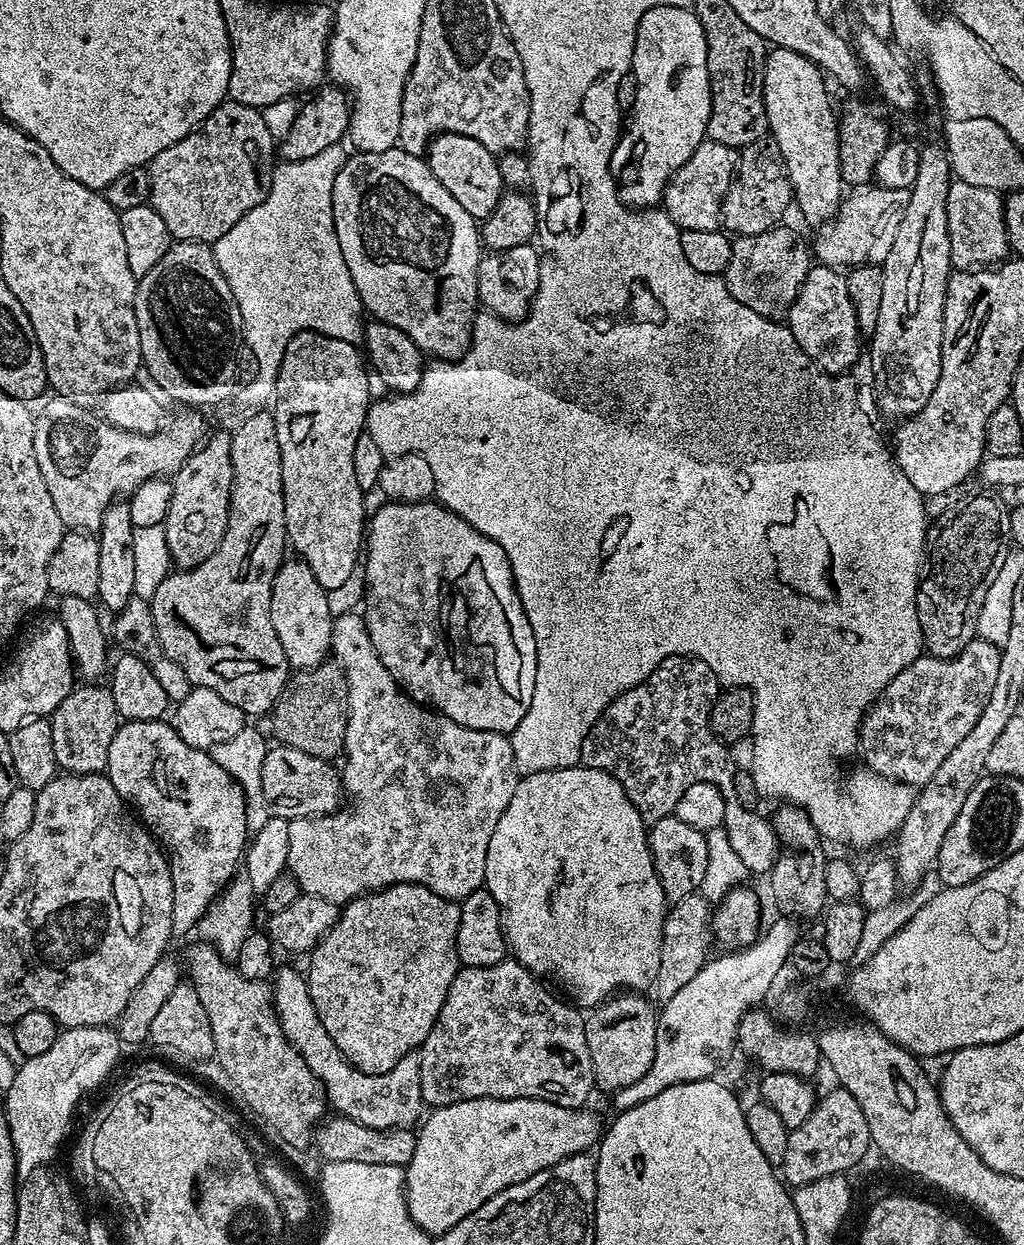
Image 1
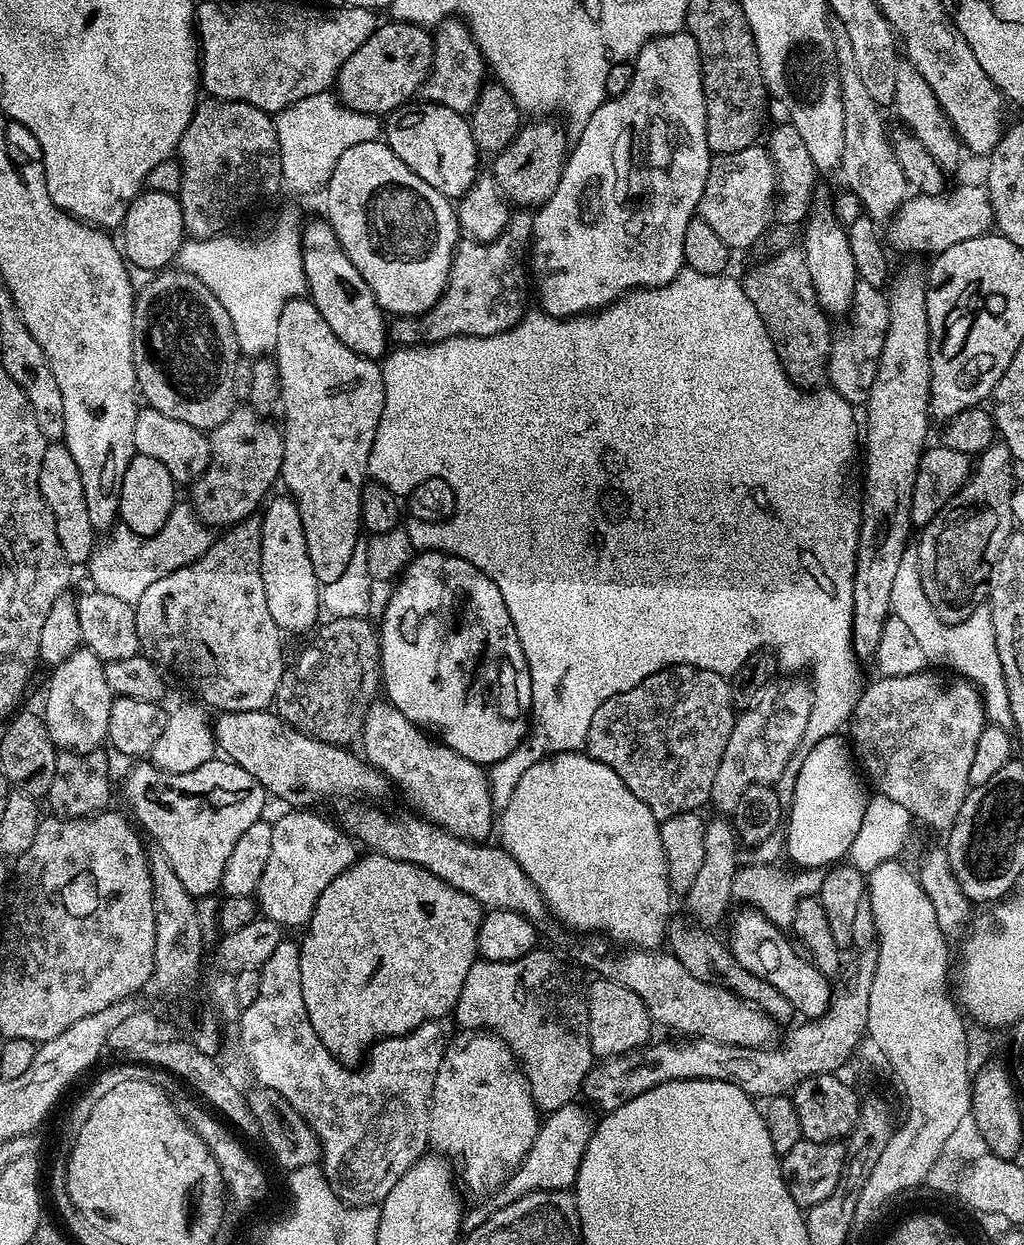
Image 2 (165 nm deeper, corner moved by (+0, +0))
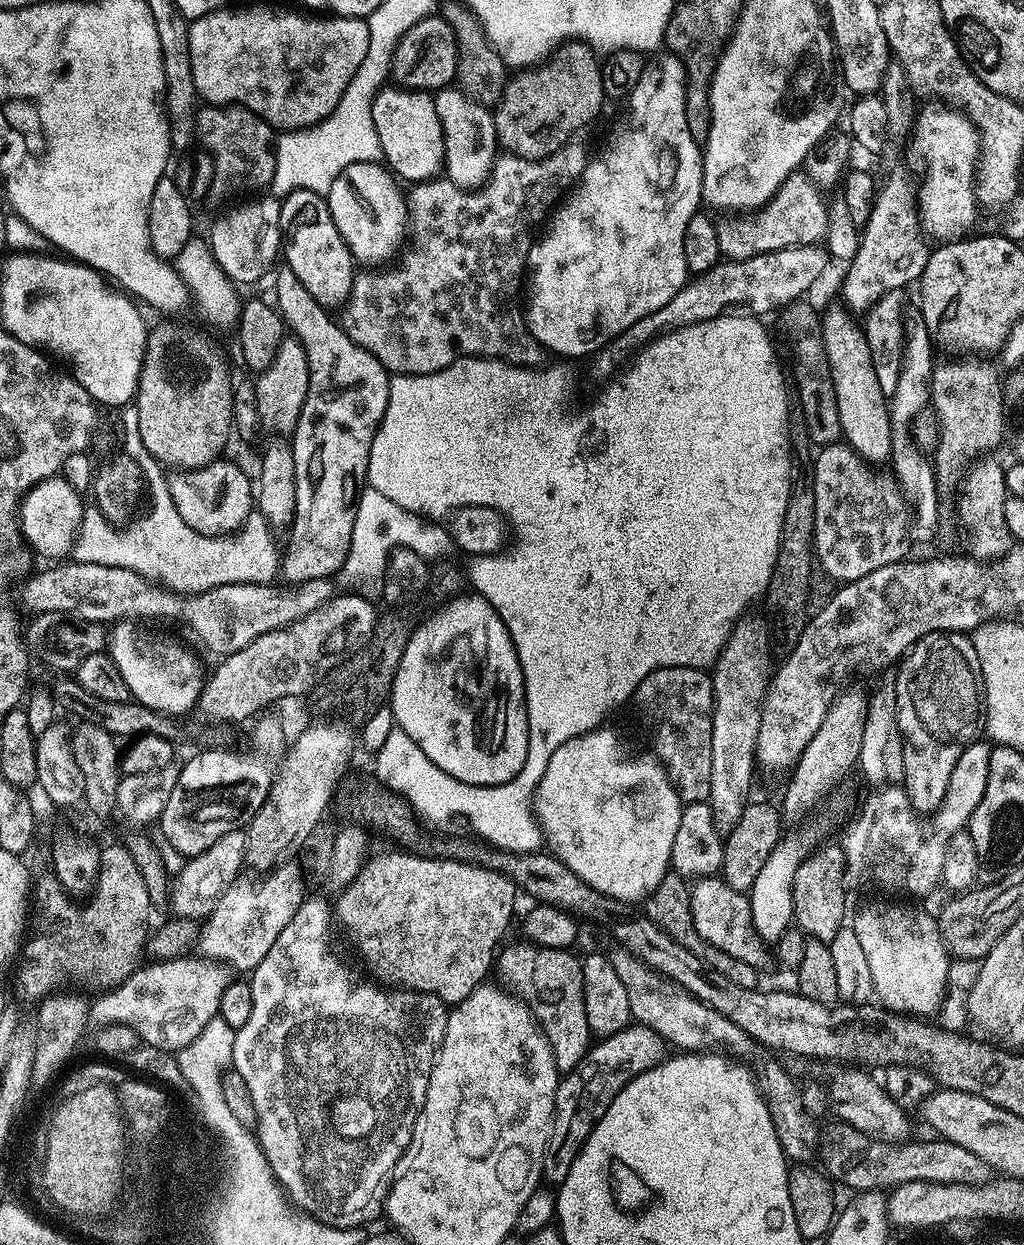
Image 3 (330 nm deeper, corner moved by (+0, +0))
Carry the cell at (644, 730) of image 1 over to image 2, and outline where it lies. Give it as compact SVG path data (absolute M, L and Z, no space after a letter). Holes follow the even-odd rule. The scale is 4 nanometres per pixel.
M673 664L670 668L650 674L650 678L635 684L630 690L614 694L614 698L606 698L606 702L602 702L602 706L598 706L598 711L590 721L590 730L586 734L587 755L610 766L610 770L614 770L614 774L618 774L618 778L622 778L622 782L626 782L629 790L642 802L646 802L646 806L650 806L650 814L654 814L654 818L661 822L666 818L674 818L674 814L703 809L703 804L707 805L711 801L714 774L718 774L718 762L722 762L726 742L730 742L730 734L736 725L738 712L732 702L732 692L720 692L720 688L700 688L700 696L716 696L716 700L712 700L712 704L696 704L696 692L692 692L692 688L668 688L668 684L696 684L696 676L708 676L709 672L710 670L702 670L689 664Z

